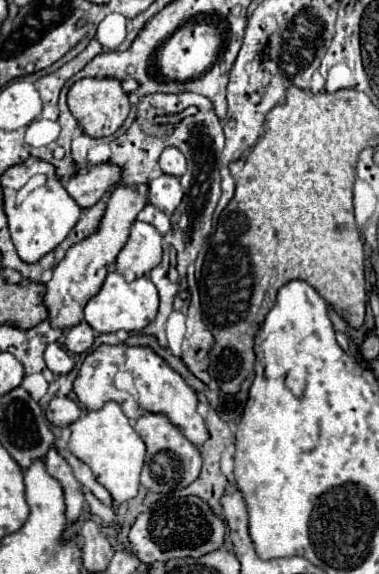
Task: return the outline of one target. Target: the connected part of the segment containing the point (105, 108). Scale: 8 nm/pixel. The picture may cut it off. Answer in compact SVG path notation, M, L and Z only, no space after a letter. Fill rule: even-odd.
M83 78L77 80L69 94L67 94L67 104L71 114L77 118L79 126L83 128L83 132L91 138L103 138L103 136L111 136L115 134L115 130L125 122L127 114L129 114L129 98L121 88L121 82L115 78Z

